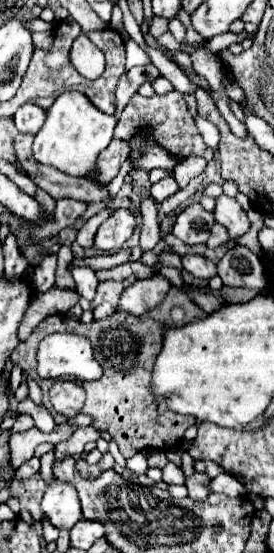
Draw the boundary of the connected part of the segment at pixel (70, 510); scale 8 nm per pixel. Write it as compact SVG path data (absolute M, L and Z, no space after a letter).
M58 478L48 482L42 498L42 512L56 528L72 528L78 520L82 520L76 488L70 482L62 482Z

